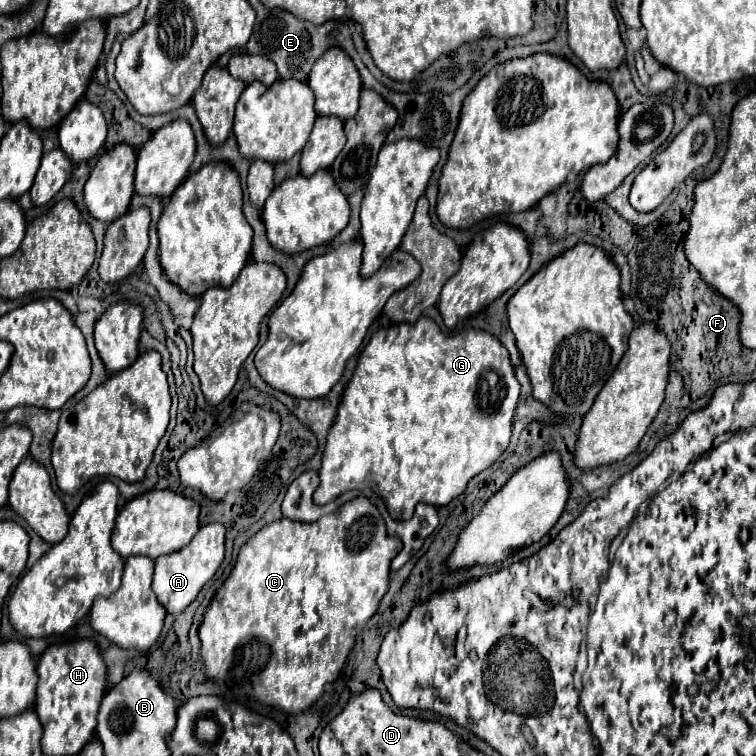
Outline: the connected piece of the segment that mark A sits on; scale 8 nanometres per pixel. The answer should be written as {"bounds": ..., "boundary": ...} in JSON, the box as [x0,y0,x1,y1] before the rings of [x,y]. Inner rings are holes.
{"bounds":[152,523,226,615],"boundary":[[[222,523],[204,525],[198,529],[194,539],[186,547],[156,559],[152,587],[154,587],[158,601],[164,605],[164,609],[170,615],[180,615],[196,599],[200,589],[212,579],[212,575],[220,567],[224,559],[224,533],[226,529]]]}

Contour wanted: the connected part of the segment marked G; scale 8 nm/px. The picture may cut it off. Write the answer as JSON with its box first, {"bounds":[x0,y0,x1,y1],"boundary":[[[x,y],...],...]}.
{"bounds":[314,317,520,519],"boundary":[[[420,317],[416,323],[400,323],[400,325],[392,325],[388,329],[378,329],[372,333],[370,341],[366,343],[366,347],[360,351],[358,363],[356,363],[356,371],[354,377],[350,379],[344,397],[340,401],[338,407],[338,415],[334,419],[334,425],[328,433],[328,443],[324,449],[324,457],[322,457],[322,467],[320,467],[320,485],[314,493],[314,503],[316,505],[326,505],[330,501],[334,501],[338,495],[352,491],[352,489],[372,489],[376,495],[380,495],[392,515],[392,519],[410,519],[414,513],[416,503],[428,503],[434,507],[444,507],[448,505],[454,497],[458,497],[466,483],[478,475],[480,471],[484,471],[488,465],[492,465],[508,447],[510,441],[510,431],[512,431],[512,417],[516,411],[516,403],[518,403],[518,395],[520,395],[520,383],[516,383],[516,373],[514,367],[510,363],[510,355],[506,351],[506,347],[490,333],[486,331],[476,331],[476,329],[468,329],[456,335],[446,335],[442,333],[442,329],[428,317]]]}

